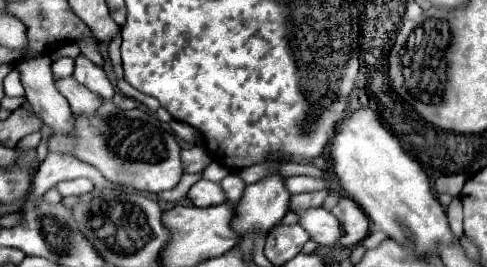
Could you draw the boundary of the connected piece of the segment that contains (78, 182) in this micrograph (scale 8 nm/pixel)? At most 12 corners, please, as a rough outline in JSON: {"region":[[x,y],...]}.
{"region":[[88,178],[64,180],[56,184],[62,198],[90,192]]}

